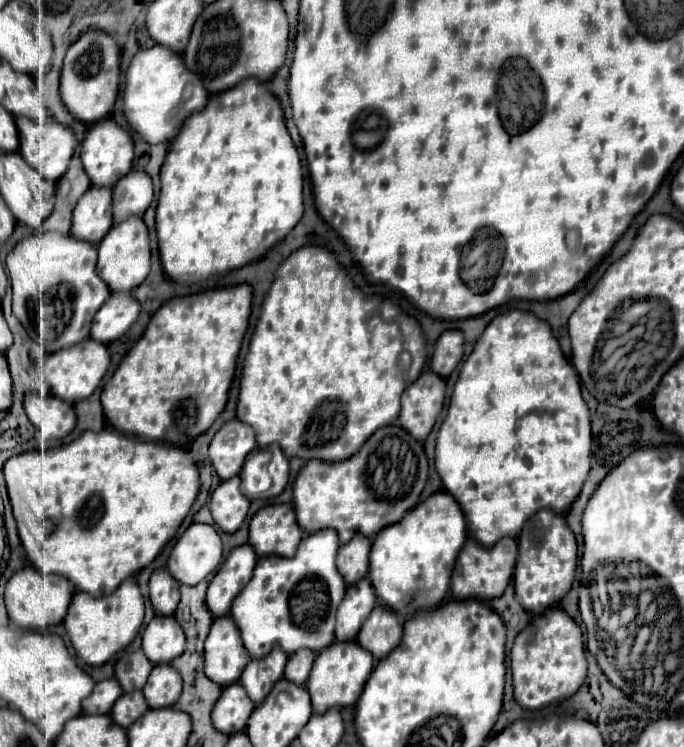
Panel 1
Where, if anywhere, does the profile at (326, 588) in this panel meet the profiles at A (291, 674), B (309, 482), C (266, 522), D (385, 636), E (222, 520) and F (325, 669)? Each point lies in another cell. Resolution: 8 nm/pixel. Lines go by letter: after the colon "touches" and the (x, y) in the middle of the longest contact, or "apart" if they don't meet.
A: touches (302, 649)
B: touches (326, 529)
C: touches (283, 556)
D: apart
E: apart
F: touches (326, 647)

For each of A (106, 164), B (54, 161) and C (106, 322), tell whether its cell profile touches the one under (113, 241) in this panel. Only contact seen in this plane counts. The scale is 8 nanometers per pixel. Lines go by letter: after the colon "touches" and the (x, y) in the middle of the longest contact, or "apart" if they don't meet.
A: apart
B: apart
C: touches (121, 292)

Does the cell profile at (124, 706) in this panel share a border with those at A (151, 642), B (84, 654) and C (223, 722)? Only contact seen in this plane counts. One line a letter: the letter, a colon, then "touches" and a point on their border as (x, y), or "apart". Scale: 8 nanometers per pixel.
A: apart
B: apart
C: apart

